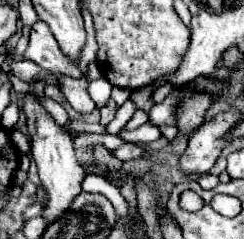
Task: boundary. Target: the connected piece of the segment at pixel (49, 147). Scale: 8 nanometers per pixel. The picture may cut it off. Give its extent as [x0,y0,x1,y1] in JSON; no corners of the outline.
[22,94,86,222]

